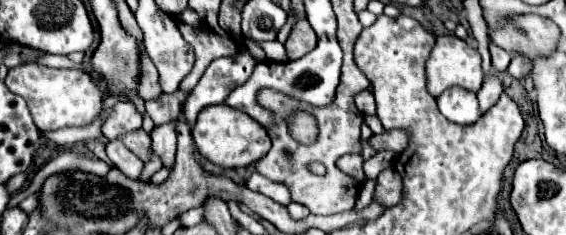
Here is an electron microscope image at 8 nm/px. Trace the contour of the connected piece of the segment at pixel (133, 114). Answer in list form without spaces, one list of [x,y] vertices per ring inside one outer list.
[[[116,103],[114,113],[102,125],[102,133],[106,139],[116,139],[140,127],[142,127],[142,115],[136,111],[136,107],[132,103]]]

